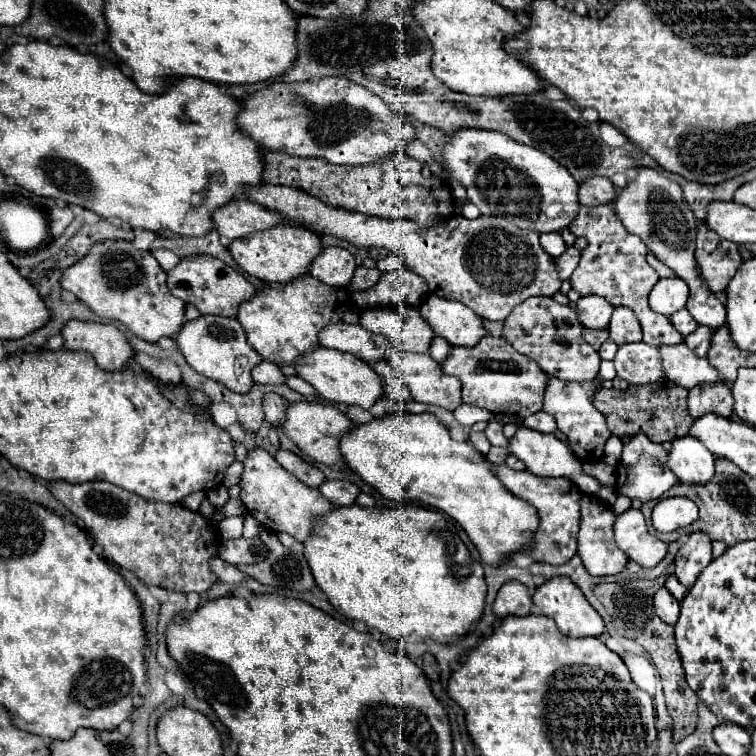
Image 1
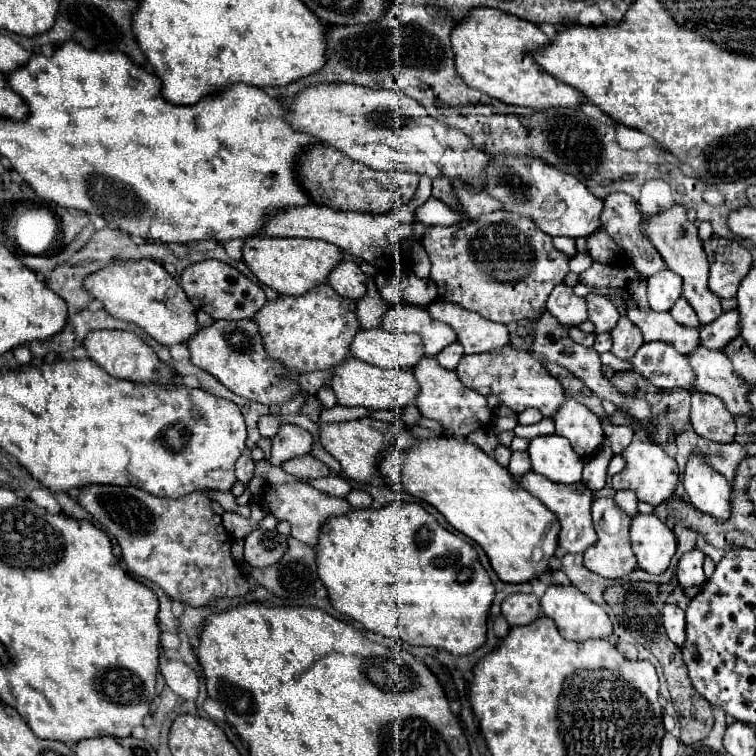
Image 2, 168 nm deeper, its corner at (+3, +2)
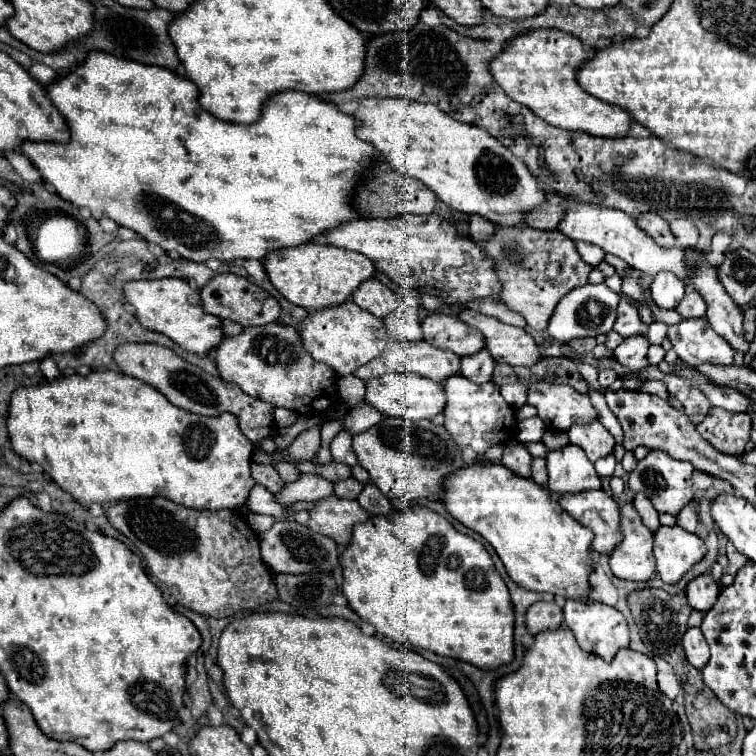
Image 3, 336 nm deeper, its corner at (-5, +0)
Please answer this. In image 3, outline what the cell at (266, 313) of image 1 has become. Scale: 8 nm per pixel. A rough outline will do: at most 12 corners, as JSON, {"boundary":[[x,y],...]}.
{"boundary":[[355,302],[309,312],[303,348],[337,374],[379,356],[391,336]]}

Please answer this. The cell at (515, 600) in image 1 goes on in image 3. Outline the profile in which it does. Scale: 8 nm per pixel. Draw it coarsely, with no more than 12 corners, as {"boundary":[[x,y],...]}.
{"boundary":[[535,602],[525,614],[529,634],[555,630],[563,612],[555,602]]}

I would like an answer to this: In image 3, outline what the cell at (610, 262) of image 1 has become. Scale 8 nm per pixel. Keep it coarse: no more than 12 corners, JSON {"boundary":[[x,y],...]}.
{"boundary":[[705,318],[667,328],[691,366],[733,364],[735,350]]}

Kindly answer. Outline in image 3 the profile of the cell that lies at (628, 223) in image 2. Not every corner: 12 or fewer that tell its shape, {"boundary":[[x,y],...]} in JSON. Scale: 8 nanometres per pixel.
{"boundary":[[653,212],[635,222],[663,248],[675,246],[669,224]]}

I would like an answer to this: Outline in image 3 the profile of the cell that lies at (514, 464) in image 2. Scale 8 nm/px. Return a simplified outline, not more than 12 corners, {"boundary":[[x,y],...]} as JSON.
{"boundary":[[533,458],[531,478],[545,486],[545,458]]}

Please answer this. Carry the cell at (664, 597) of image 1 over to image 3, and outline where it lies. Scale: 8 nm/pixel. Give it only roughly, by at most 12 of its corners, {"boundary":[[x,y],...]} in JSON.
{"boundary":[[699,628],[683,634],[687,660],[695,668],[709,660],[709,646]]}

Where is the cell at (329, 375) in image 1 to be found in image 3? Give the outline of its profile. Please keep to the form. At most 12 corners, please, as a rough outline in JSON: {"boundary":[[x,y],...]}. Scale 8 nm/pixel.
{"boundary":[[417,374],[365,382],[365,402],[390,417],[431,420],[439,382]]}

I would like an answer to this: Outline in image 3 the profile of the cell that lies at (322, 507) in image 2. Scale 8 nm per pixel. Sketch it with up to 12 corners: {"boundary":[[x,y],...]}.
{"boundary":[[327,496],[313,502],[309,530],[337,544],[369,514],[357,500]]}

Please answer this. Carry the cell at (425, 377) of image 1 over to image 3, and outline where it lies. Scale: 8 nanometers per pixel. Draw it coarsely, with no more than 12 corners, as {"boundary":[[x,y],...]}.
{"boundary":[[447,376],[445,430],[483,454],[515,434],[491,382]]}

